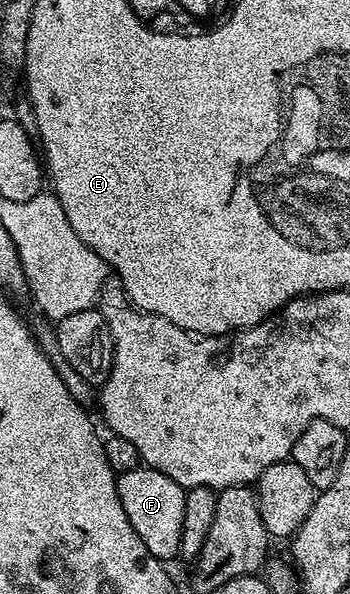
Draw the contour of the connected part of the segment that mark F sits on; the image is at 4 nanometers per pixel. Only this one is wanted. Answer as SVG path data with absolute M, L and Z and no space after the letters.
M139 466L121 473L117 477L120 506L124 506L124 514L128 514L128 522L132 522L132 530L140 534L140 542L148 546L154 557L163 562L170 562L173 556L179 555L180 530L184 526L184 498L187 489L182 488L168 474L160 474L160 470Z

